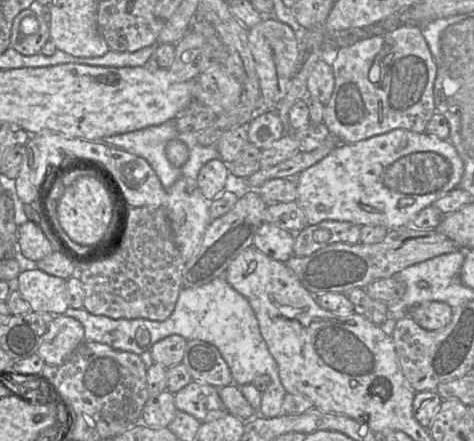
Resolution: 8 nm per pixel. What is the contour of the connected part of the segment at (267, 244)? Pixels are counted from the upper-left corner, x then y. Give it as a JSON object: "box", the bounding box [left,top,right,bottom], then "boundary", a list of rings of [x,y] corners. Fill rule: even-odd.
{"box":[253,223,295,263],"boundary":[[[263,223],[256,232],[253,246],[268,257],[286,263],[294,255],[295,234],[275,224]]]}

